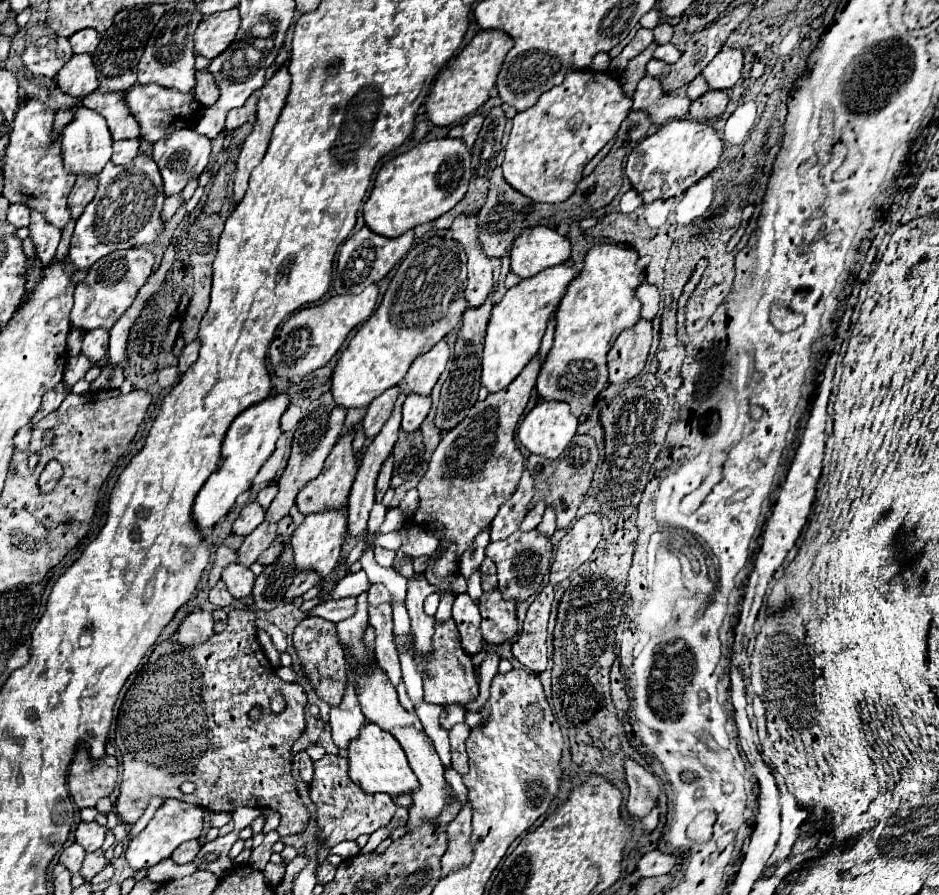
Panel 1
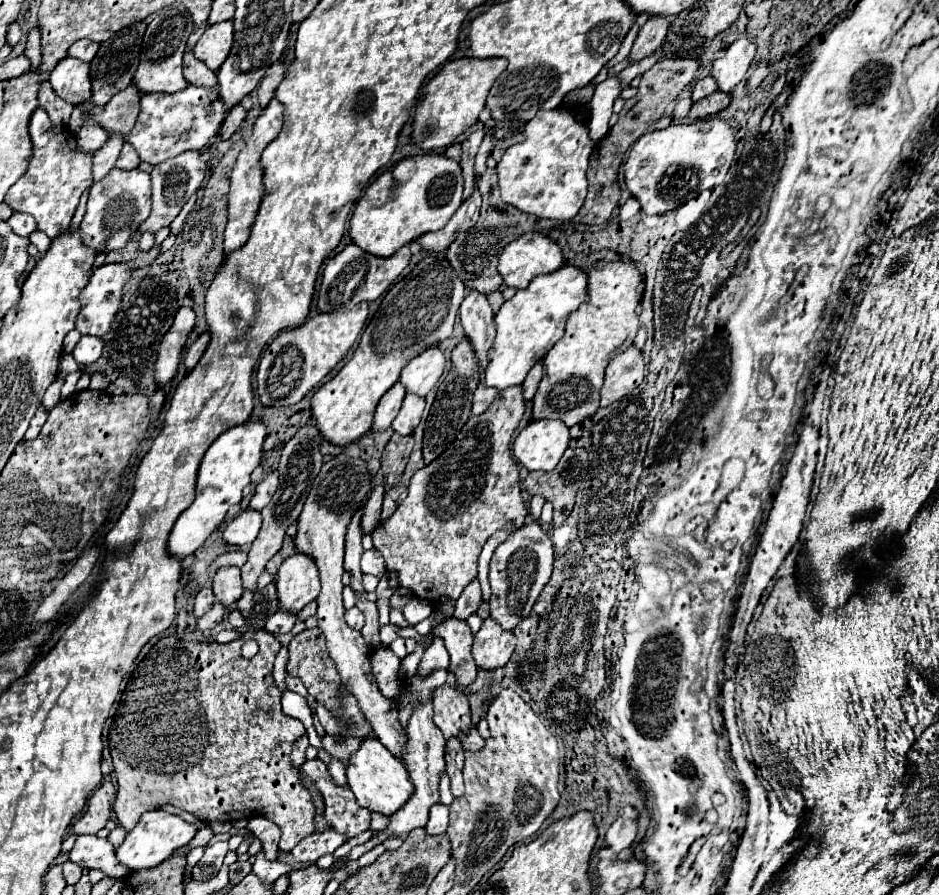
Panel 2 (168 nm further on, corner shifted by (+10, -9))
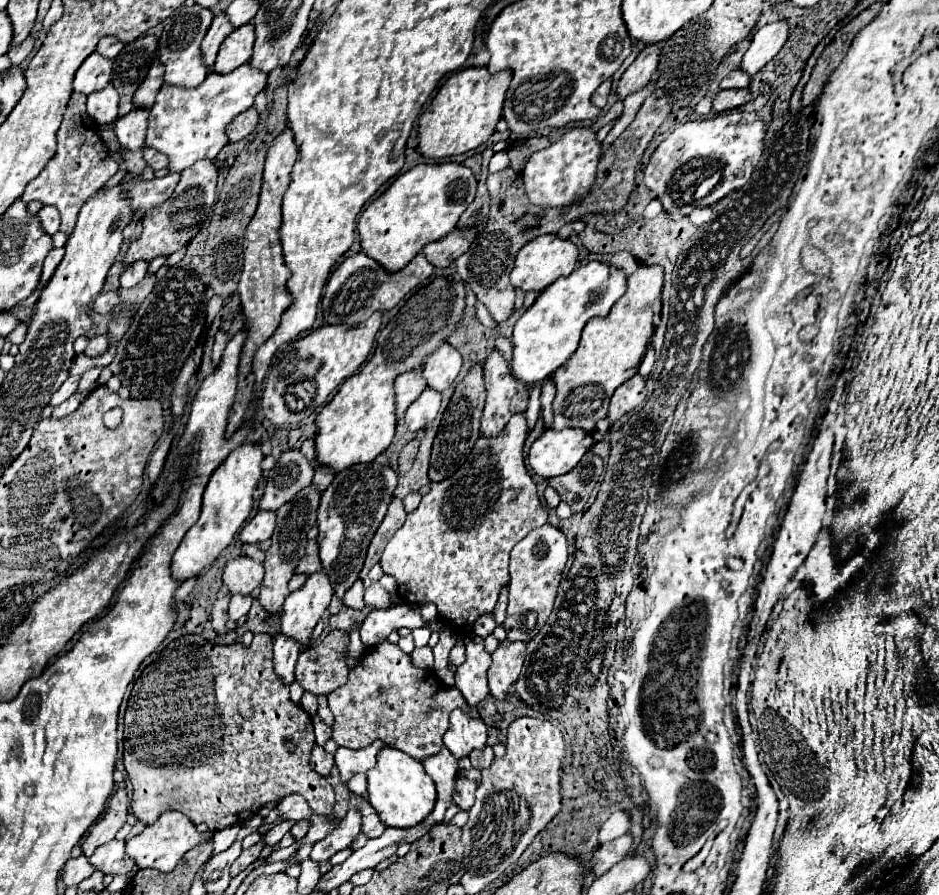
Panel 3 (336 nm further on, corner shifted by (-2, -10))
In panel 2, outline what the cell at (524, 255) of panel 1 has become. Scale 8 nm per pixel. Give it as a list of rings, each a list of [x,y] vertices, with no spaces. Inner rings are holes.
[[[524,233],[516,241],[508,243],[498,261],[504,285],[516,289],[526,289],[534,277],[552,273],[560,267],[560,247],[542,233]]]

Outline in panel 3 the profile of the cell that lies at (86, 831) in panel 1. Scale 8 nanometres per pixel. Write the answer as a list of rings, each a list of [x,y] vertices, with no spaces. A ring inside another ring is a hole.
[[[112,840],[96,850],[96,854],[90,858],[90,864],[104,874],[122,876],[122,874],[130,874],[134,860],[124,852],[122,840]]]

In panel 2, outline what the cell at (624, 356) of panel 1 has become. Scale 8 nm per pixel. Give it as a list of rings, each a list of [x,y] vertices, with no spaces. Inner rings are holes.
[[[632,343],[624,351],[616,353],[606,367],[604,385],[600,389],[600,405],[606,407],[624,395],[632,393],[644,377],[644,357],[642,351]]]

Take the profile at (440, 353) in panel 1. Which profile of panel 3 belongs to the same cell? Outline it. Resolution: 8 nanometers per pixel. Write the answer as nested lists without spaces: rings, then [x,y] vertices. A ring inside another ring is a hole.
[[[444,342],[426,358],[424,378],[432,390],[442,392],[456,380],[460,366],[462,366],[462,358],[458,350],[452,348],[448,342]]]

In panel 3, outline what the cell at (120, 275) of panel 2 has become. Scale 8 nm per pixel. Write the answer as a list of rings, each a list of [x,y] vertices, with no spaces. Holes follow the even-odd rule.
[[[102,292],[100,296],[94,298],[94,302],[92,302],[90,308],[96,314],[110,314],[118,306],[118,302],[120,302],[120,296],[116,292]]]

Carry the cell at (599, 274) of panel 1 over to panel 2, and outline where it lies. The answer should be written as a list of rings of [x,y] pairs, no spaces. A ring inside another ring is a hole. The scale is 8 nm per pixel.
[[[598,261],[596,267],[588,271],[588,301],[568,315],[564,337],[542,359],[544,377],[532,399],[534,419],[562,419],[568,427],[572,427],[596,413],[598,401],[600,401],[598,393],[604,381],[604,369],[608,361],[612,359],[610,353],[620,349],[628,337],[634,337],[640,327],[636,307],[642,299],[642,291],[644,291],[642,273],[634,261],[626,261],[626,263],[624,261]]]

